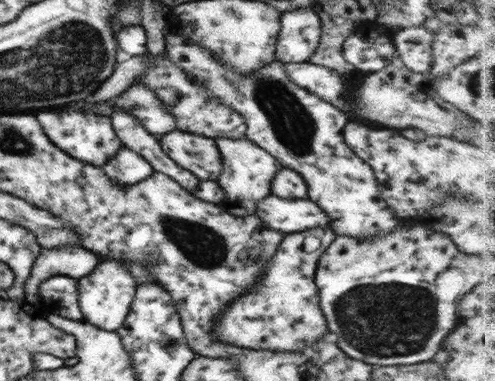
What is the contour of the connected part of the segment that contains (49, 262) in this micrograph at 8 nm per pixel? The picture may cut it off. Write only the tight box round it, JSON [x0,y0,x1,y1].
[24,246,99,307]

